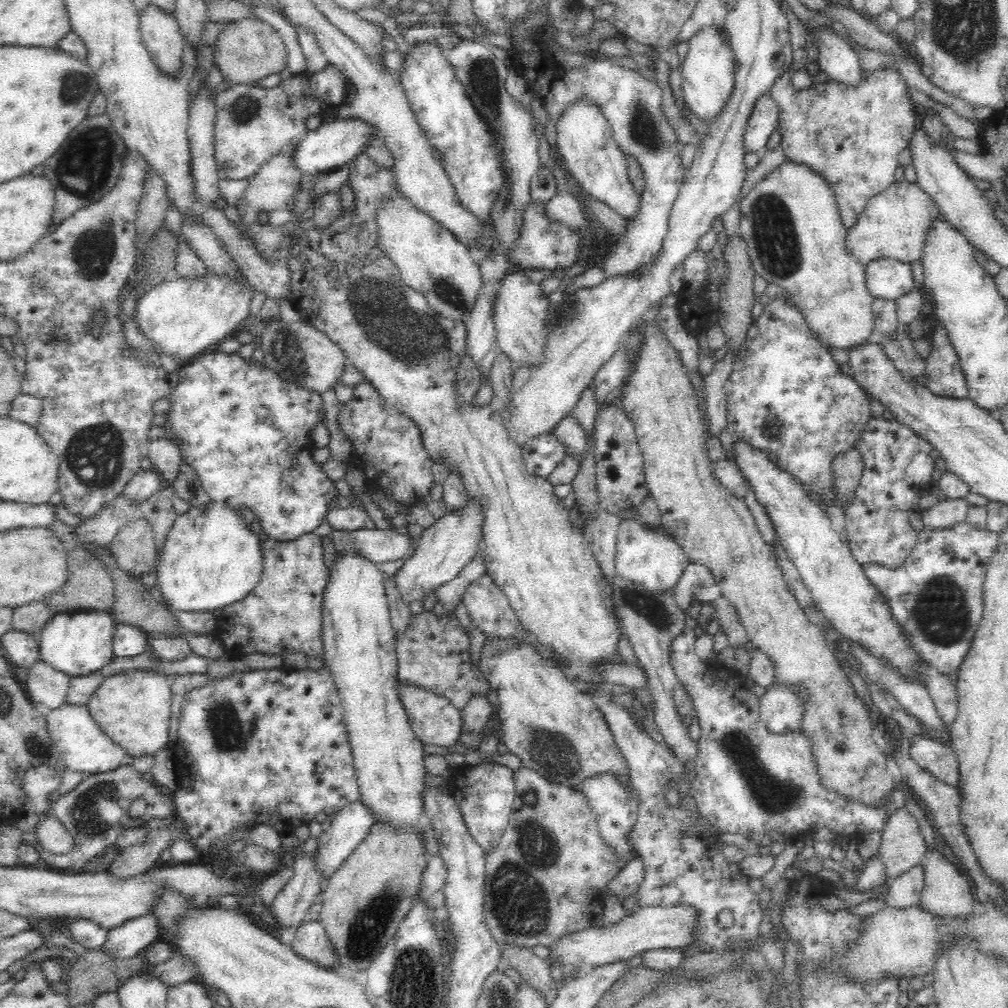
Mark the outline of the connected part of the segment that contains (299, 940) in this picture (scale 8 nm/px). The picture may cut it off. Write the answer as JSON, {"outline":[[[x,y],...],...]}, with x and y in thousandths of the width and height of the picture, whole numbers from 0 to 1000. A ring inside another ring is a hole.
{"outline":[[[302,913],[295,920],[294,929],[288,938],[294,946],[308,954],[327,961],[333,957],[331,939],[327,938],[327,932],[317,913]]]}

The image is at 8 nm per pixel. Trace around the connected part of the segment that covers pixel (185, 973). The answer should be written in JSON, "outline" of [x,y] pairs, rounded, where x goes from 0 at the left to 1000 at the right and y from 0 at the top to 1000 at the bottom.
{"outline":[[[177,945],[165,954],[155,958],[145,958],[144,962],[147,968],[158,970],[167,980],[187,974],[196,966],[193,957]]]}

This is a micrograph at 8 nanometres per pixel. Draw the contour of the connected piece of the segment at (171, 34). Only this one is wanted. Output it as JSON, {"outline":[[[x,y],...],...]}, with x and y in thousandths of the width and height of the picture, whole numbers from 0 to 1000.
{"outline":[[[151,2],[146,3],[137,16],[141,42],[151,55],[153,63],[165,76],[175,77],[178,75],[184,41],[176,18]]]}

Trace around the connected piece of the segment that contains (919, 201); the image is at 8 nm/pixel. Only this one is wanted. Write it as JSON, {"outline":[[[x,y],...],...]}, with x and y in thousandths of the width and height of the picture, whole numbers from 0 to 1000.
{"outline":[[[899,178],[894,181],[887,180],[883,185],[879,186],[879,188],[862,196],[859,204],[851,213],[851,220],[840,228],[839,249],[848,259],[853,260],[853,263],[857,264],[857,266],[862,263],[864,259],[870,259],[875,256],[888,257],[897,263],[914,259],[921,222],[925,220],[924,217],[928,216],[928,212],[931,209],[932,206],[925,198],[925,195],[919,192],[918,188],[913,188],[909,181],[904,182],[899,180]]]}

